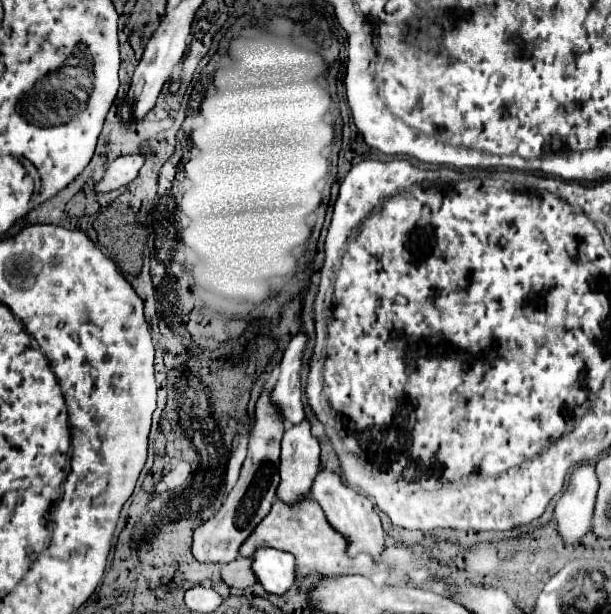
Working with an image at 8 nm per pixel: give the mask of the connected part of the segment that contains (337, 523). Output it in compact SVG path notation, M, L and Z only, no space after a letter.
M323 467L319 469L319 473L311 485L311 495L321 505L321 509L325 511L327 521L333 525L333 529L347 535L351 555L365 551L373 557L379 557L379 553L383 551L383 543L385 543L385 531L381 527L381 519L375 511L375 505L367 497L359 495L355 489L351 489L347 483L343 483L337 473L327 471Z

